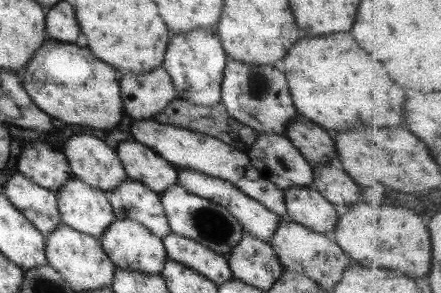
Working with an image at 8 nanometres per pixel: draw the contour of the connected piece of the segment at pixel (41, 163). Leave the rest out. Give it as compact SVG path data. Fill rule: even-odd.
M32 142L22 149L17 160L17 172L53 193L74 177L62 152L40 142Z

